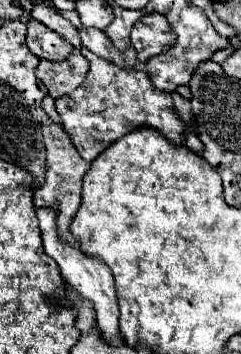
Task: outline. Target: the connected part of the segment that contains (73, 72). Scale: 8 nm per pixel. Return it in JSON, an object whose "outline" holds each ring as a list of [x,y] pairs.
{"outline":[[[72,50],[70,56],[62,62],[42,60],[38,64],[36,76],[38,80],[48,88],[48,94],[52,98],[60,98],[64,94],[70,94],[76,86],[80,86],[88,72],[88,60],[80,54],[80,50]]]}

